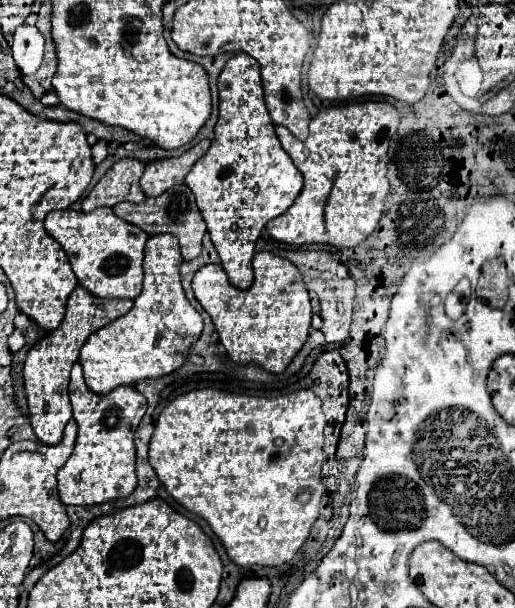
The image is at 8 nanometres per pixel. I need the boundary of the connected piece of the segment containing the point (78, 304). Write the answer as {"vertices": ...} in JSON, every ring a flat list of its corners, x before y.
{"vertices":[[81,285,75,287,75,291,69,295,67,301,67,313,65,319,59,323,55,331,51,331,47,337,43,337,27,355,23,377,25,377,25,393,29,403,29,415,31,415,31,427,41,443,55,445,61,441,63,429,71,419,71,403,69,403,69,373,73,363,79,359,79,351,87,337,95,333,97,329,109,325,111,321,123,317,133,307,131,299,99,299,91,295]]}

